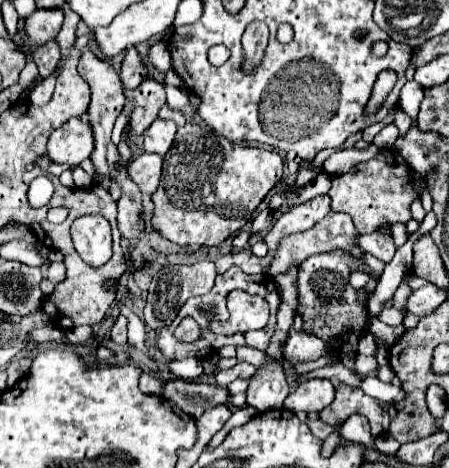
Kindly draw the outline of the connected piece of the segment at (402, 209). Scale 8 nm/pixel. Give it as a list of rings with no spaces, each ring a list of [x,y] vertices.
[[[387,148],[380,150],[379,156],[363,164],[357,164],[345,174],[335,176],[333,186],[329,190],[331,208],[335,212],[347,212],[353,218],[353,224],[361,234],[373,232],[381,222],[409,222],[411,218],[409,206],[415,198],[419,198],[419,194],[413,190],[407,178],[409,170],[405,168],[396,170],[392,150]]]

